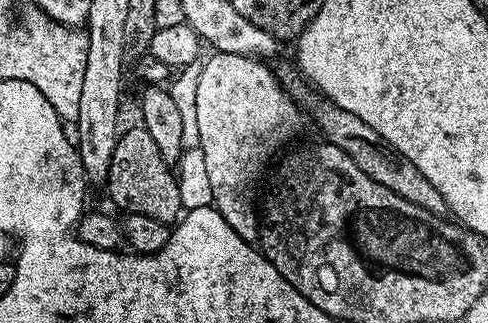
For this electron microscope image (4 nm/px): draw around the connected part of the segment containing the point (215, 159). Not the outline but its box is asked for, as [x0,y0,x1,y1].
[196,53,304,241]

